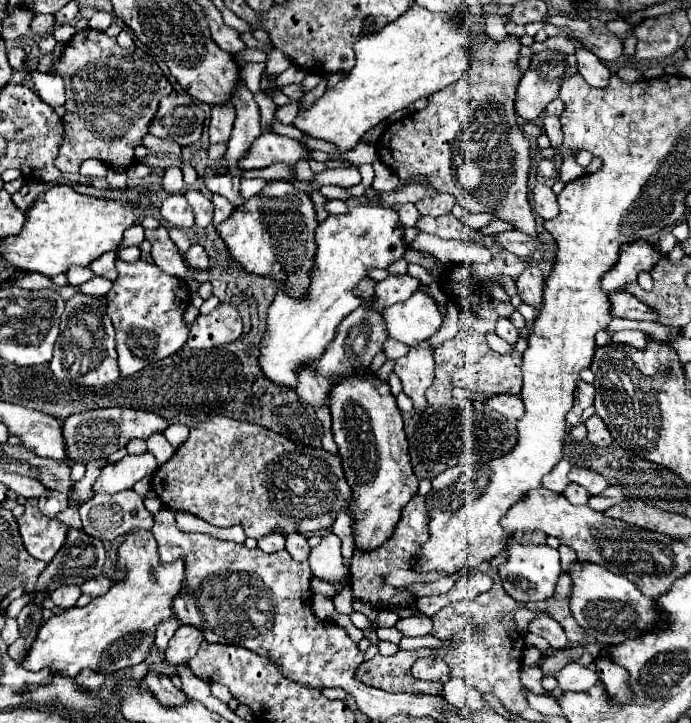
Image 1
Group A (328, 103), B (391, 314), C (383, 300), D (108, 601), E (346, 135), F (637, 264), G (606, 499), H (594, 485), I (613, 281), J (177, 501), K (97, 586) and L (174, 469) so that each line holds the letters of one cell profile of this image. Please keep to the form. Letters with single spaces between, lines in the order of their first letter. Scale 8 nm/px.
A E
B
C
D
F I
G
H
J L
K

